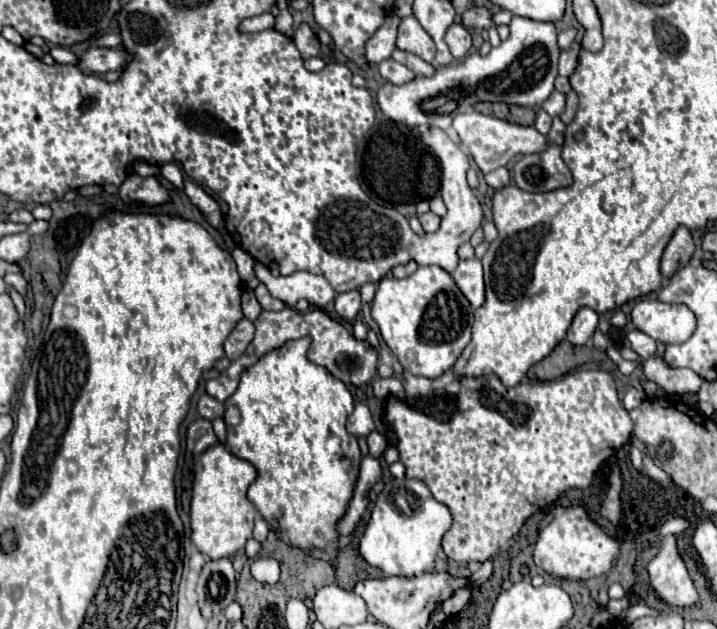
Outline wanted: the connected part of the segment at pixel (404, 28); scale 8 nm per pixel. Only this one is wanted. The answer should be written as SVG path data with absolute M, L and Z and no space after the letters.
M414 16L402 18L400 28L398 28L396 46L404 52L412 52L420 56L424 62L434 62L434 54L436 54L434 42Z

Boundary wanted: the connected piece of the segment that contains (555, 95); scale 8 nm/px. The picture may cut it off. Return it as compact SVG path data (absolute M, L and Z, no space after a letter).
M552 92L552 96L542 104L542 108L544 108L550 116L560 116L562 110L564 110L564 102L566 102L564 94L560 94L560 92Z

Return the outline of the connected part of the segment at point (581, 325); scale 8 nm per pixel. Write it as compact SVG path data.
M580 308L566 338L574 346L584 346L592 338L596 326L598 326L598 314L590 308Z

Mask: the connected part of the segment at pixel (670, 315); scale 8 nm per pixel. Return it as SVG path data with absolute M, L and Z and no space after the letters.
M648 298L636 302L630 320L662 344L680 344L696 330L696 316L686 304L664 304Z

